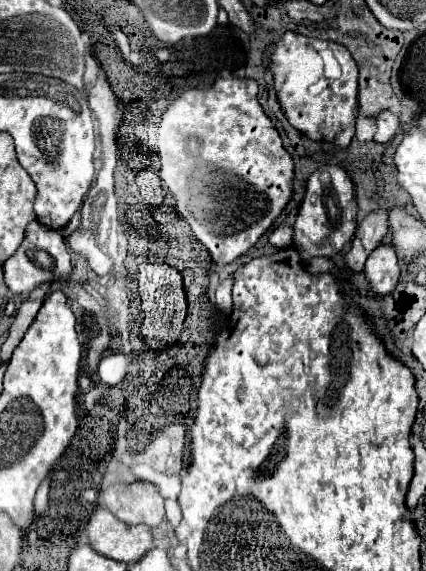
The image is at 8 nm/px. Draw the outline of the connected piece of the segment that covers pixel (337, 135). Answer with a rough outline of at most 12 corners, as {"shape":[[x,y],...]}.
{"shape":[[286,31],[264,55],[310,139],[350,145],[358,69],[344,45]]}

